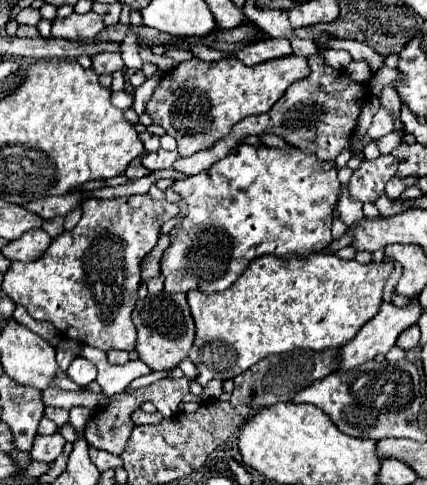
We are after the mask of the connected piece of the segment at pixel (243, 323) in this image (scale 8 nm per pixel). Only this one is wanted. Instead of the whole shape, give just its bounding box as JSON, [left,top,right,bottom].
[188,252,392,386]

